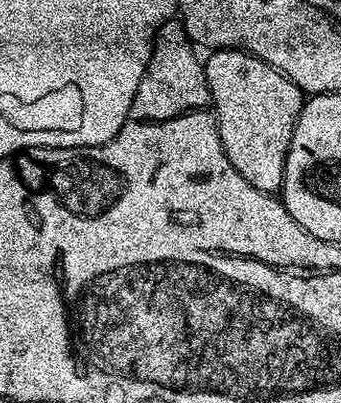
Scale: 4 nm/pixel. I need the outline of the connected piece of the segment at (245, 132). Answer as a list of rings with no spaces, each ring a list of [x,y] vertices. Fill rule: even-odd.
[[[214,48],[205,55],[206,83],[214,115],[218,117],[224,152],[252,184],[265,194],[281,191],[292,132],[302,111],[304,91],[255,54],[237,48]]]

